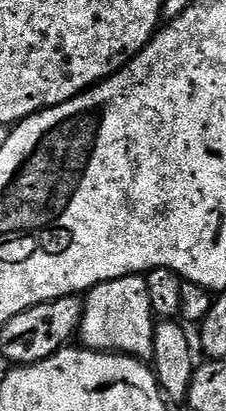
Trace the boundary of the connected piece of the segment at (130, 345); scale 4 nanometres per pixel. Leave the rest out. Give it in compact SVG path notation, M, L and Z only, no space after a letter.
M125 275L85 292L82 324L76 335L81 346L89 350L113 351L116 355L131 355L133 359L150 361L154 358L152 341L155 322L156 316L152 301L148 301L145 278L142 275Z

